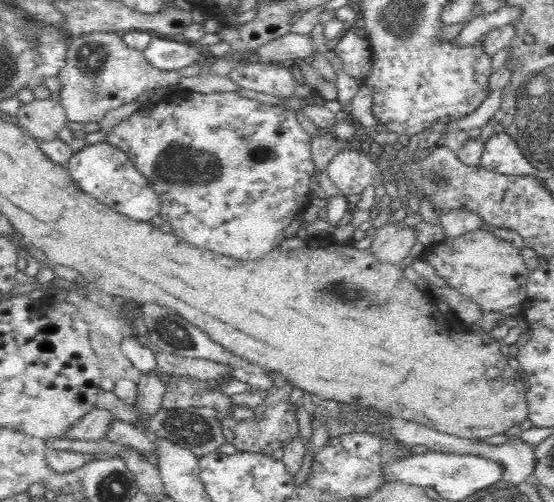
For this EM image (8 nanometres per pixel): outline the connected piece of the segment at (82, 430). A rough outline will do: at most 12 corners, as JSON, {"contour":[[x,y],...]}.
{"contour":[[94,409],[64,433],[81,440],[108,439],[115,416]]}

